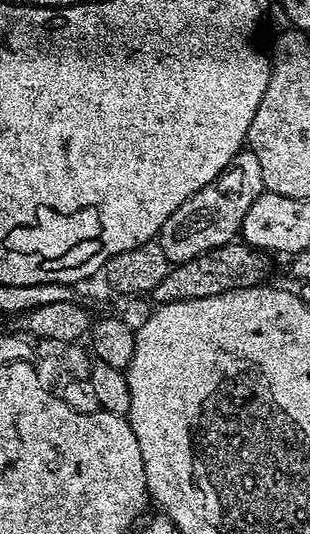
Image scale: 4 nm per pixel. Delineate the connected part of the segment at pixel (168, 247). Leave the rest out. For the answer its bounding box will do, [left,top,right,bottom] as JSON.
[156,151,263,265]

